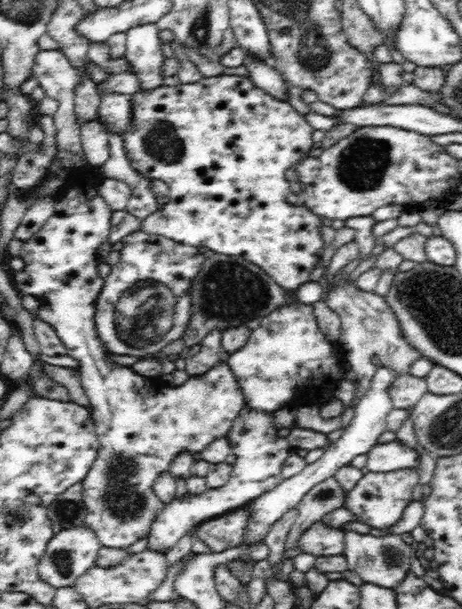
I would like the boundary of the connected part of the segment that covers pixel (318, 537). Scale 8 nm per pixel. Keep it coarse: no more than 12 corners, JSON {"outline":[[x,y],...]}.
{"outline":[[316,521],[297,546],[316,557],[344,555],[344,532]]}

